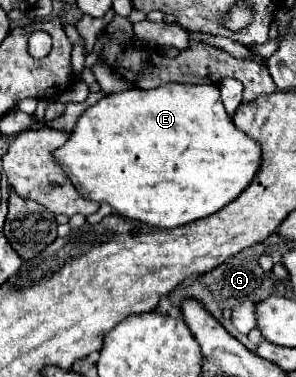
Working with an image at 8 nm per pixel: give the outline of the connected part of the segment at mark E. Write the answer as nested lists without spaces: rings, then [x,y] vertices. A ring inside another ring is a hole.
[[[167,83],[157,89],[131,87],[101,97],[75,123],[67,143],[53,151],[55,163],[71,179],[81,197],[111,205],[121,217],[159,229],[179,227],[203,219],[235,199],[259,169],[259,145],[235,129],[227,117],[215,85]]]

